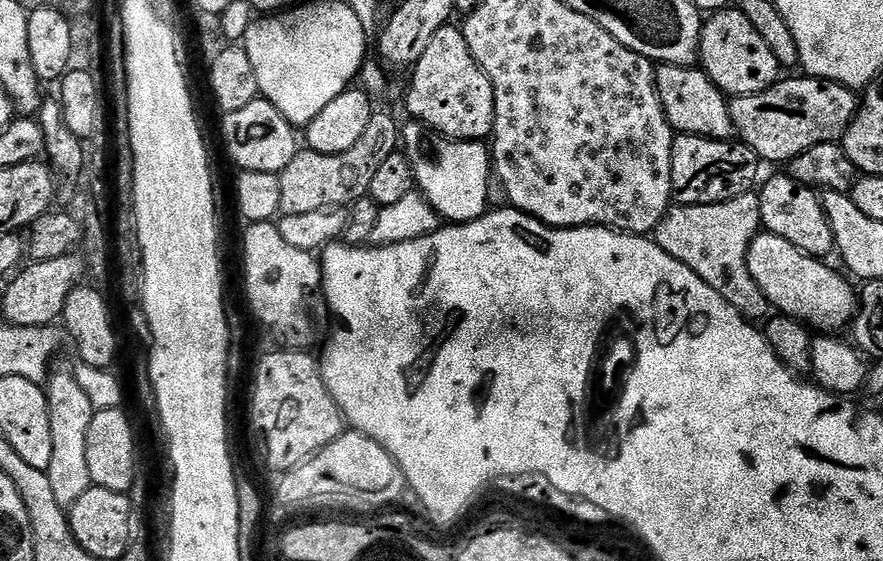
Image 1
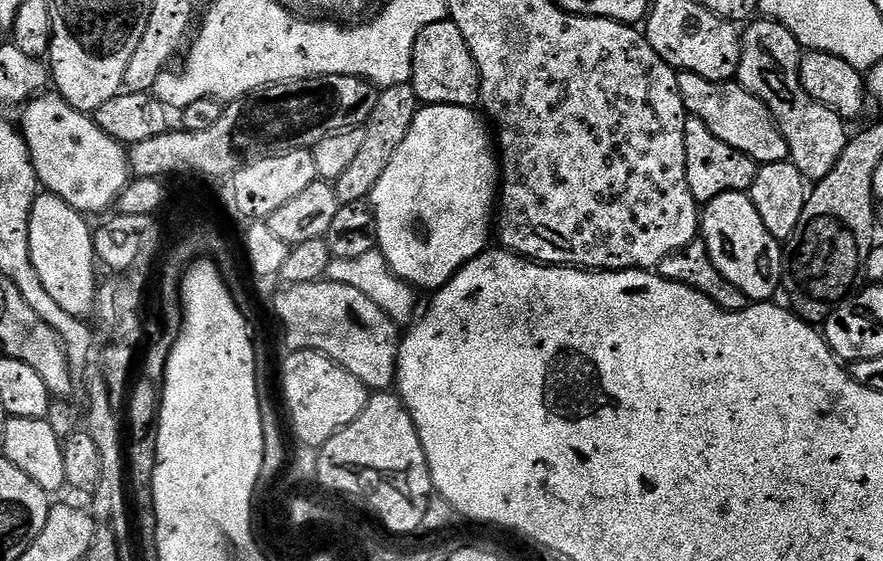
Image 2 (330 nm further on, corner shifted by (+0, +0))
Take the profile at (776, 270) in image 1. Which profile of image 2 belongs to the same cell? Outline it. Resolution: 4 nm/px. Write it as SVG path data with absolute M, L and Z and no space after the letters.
M731 192L730 194L722 194L718 198L714 198L710 201L710 203L703 205L702 219L700 221L700 232L702 233L702 239L704 244L708 247L708 253L710 254L710 258L714 262L716 269L719 270L719 272L721 272L721 274L723 274L731 284L738 286L738 290L742 290L742 294L746 294L749 301L768 302L775 297L772 295L774 295L779 288L781 291L782 285L786 280L786 257L784 255L784 249L781 241L776 240L774 238L774 234L770 234L770 230L766 230L766 226L762 226L762 218L758 215L758 210L754 210L754 202L748 192Z

